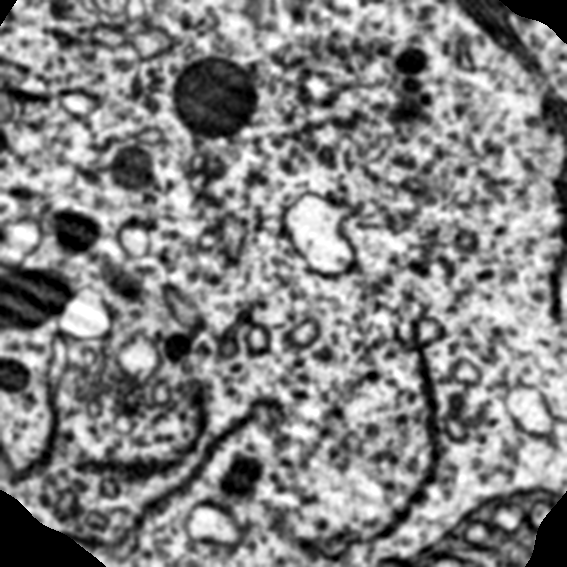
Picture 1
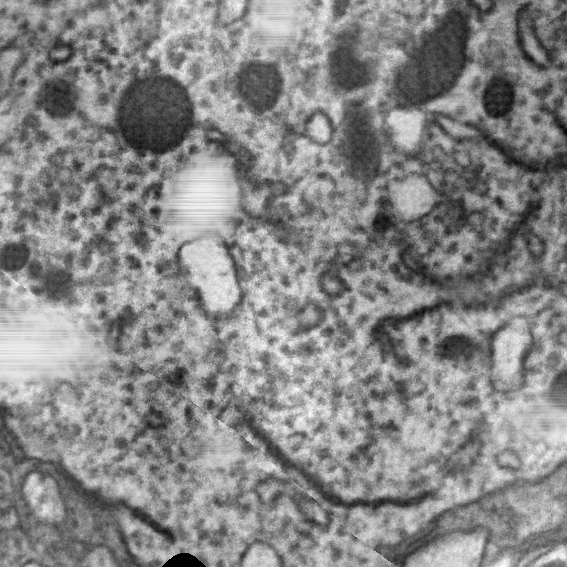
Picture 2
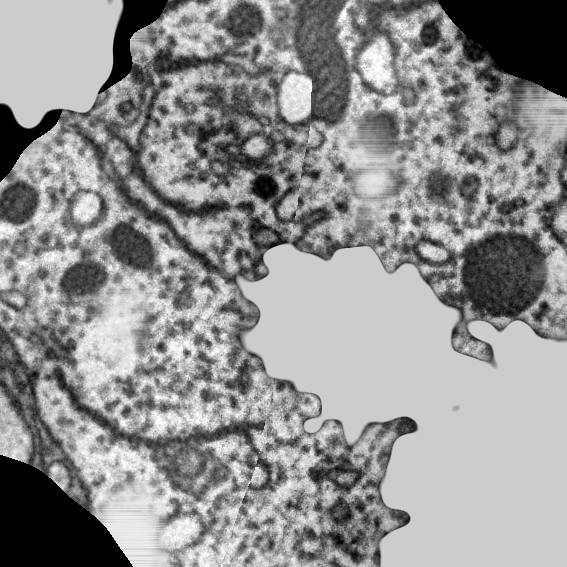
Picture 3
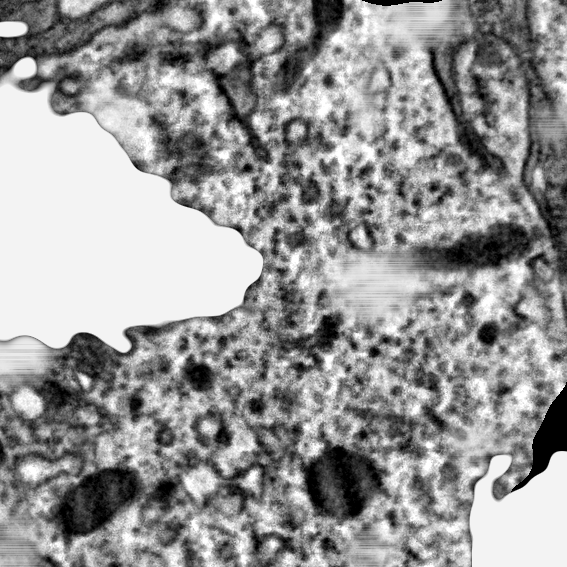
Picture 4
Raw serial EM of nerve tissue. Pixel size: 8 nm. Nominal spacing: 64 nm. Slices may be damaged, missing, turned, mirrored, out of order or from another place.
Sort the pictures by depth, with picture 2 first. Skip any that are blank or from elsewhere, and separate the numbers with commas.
2, 1, 3, 4

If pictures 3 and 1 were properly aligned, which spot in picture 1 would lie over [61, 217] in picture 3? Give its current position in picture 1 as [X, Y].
[220, 548]

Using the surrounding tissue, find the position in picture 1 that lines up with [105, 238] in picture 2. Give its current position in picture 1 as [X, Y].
[345, 126]

